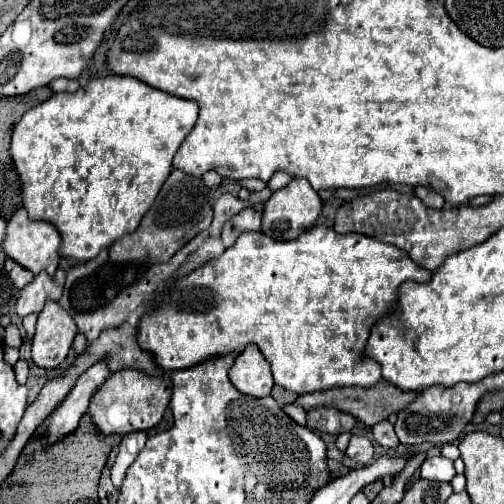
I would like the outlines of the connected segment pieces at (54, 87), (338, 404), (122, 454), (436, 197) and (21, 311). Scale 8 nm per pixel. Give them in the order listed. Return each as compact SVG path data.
M55 79L53 83L49 83L49 87L51 87L51 91L55 91L55 93L59 93L59 91L69 91L69 93L73 93L73 91L79 89L79 83L77 83L77 81L71 81L71 79Z
M379 381L373 387L335 387L335 389L325 389L325 391L317 391L317 393L303 393L297 397L297 405L301 405L303 409L313 409L313 407L335 407L339 411L351 413L353 417L357 417L365 427L373 427L379 421L387 419L391 413L401 411L401 407L409 405L415 399L415 393L411 391L401 391L397 387L393 387L391 383Z
M137 431L137 433L127 433L123 437L123 441L119 443L119 453L117 453L117 459L111 467L111 481L113 485L121 491L121 483L125 479L125 473L129 469L129 465L137 459L141 447L145 445L147 441L147 433L145 431Z
M415 187L415 193L417 193L419 199L421 199L425 205L429 205L429 207L441 209L441 207L445 205L445 199L443 199L437 191L433 191L433 189L429 189L429 187Z
M57 269L53 277L39 273L19 295L15 311L19 317L25 317L29 313L41 313L43 305L47 299L59 301L63 295L63 285L65 285L65 271Z

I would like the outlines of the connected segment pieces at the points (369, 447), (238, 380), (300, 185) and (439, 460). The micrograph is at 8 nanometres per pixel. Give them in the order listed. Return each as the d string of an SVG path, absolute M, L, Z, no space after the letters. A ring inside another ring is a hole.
M352 434L347 447L347 457L357 461L359 465L369 465L373 461L375 447L373 442L365 435Z
M249 345L235 359L235 365L229 371L229 379L241 393L251 397L267 397L273 389L271 365L257 345Z
M293 179L287 187L275 191L269 197L269 201L265 203L261 231L265 235L269 235L271 239L295 239L315 223L319 213L321 213L321 199L319 199L317 191L313 191L313 187L309 187L307 179Z
M429 455L421 465L421 479L445 483L445 481L451 481L453 477L455 477L453 461L443 455Z

